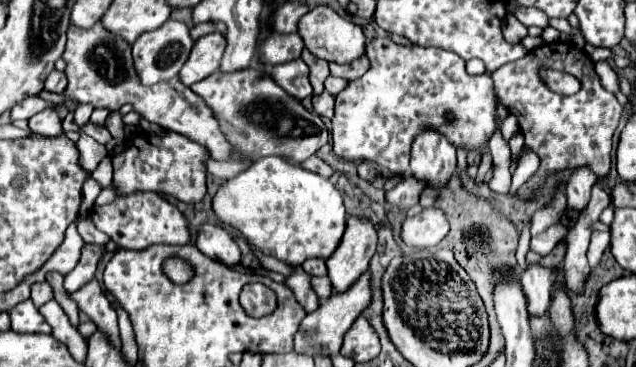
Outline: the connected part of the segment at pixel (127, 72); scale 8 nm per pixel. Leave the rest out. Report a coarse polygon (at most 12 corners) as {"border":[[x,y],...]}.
{"border":[[69,24],[65,92],[41,98],[149,122],[231,156],[205,100],[179,78],[143,86],[131,44]]}

